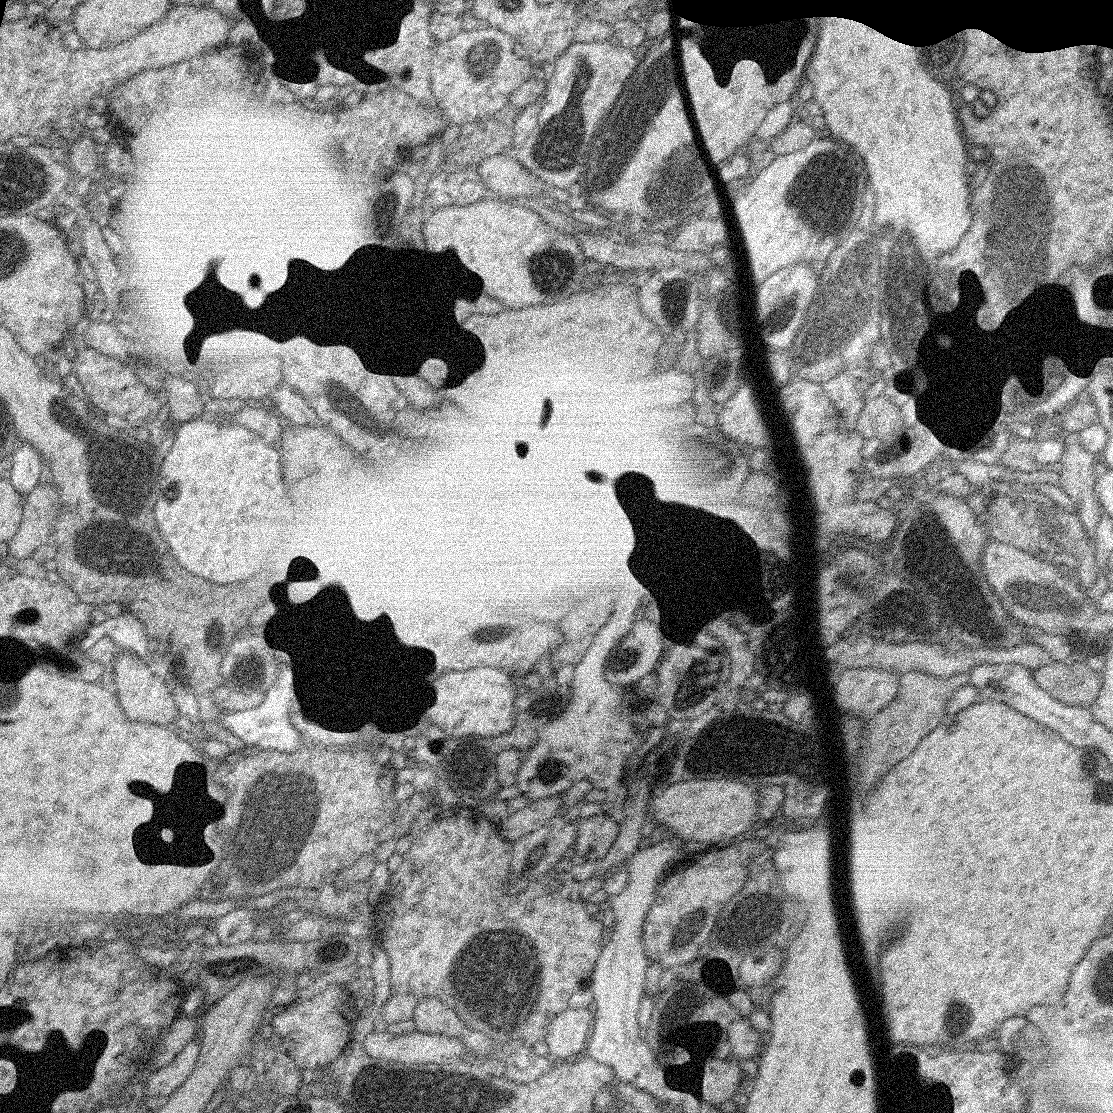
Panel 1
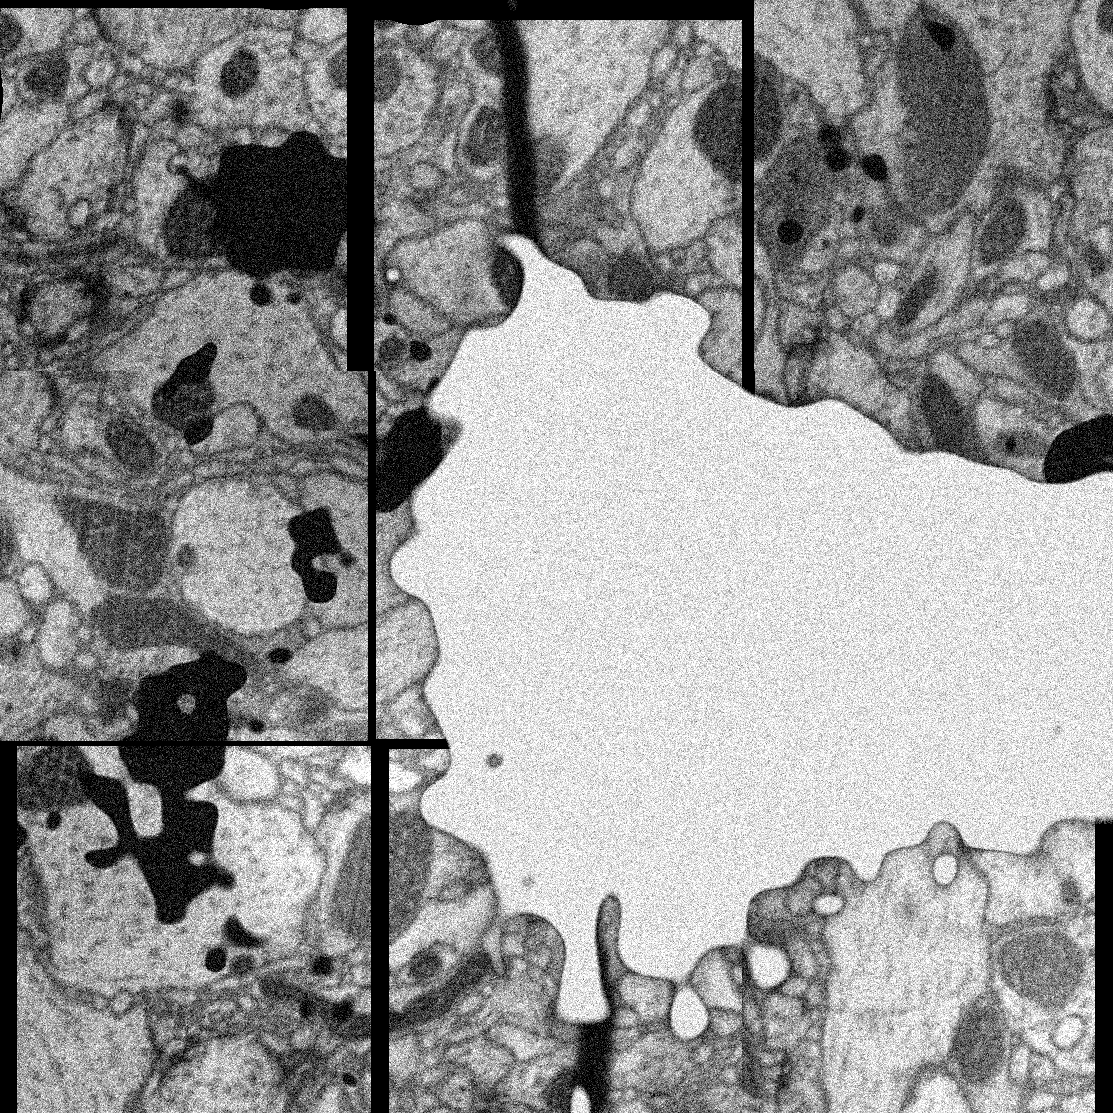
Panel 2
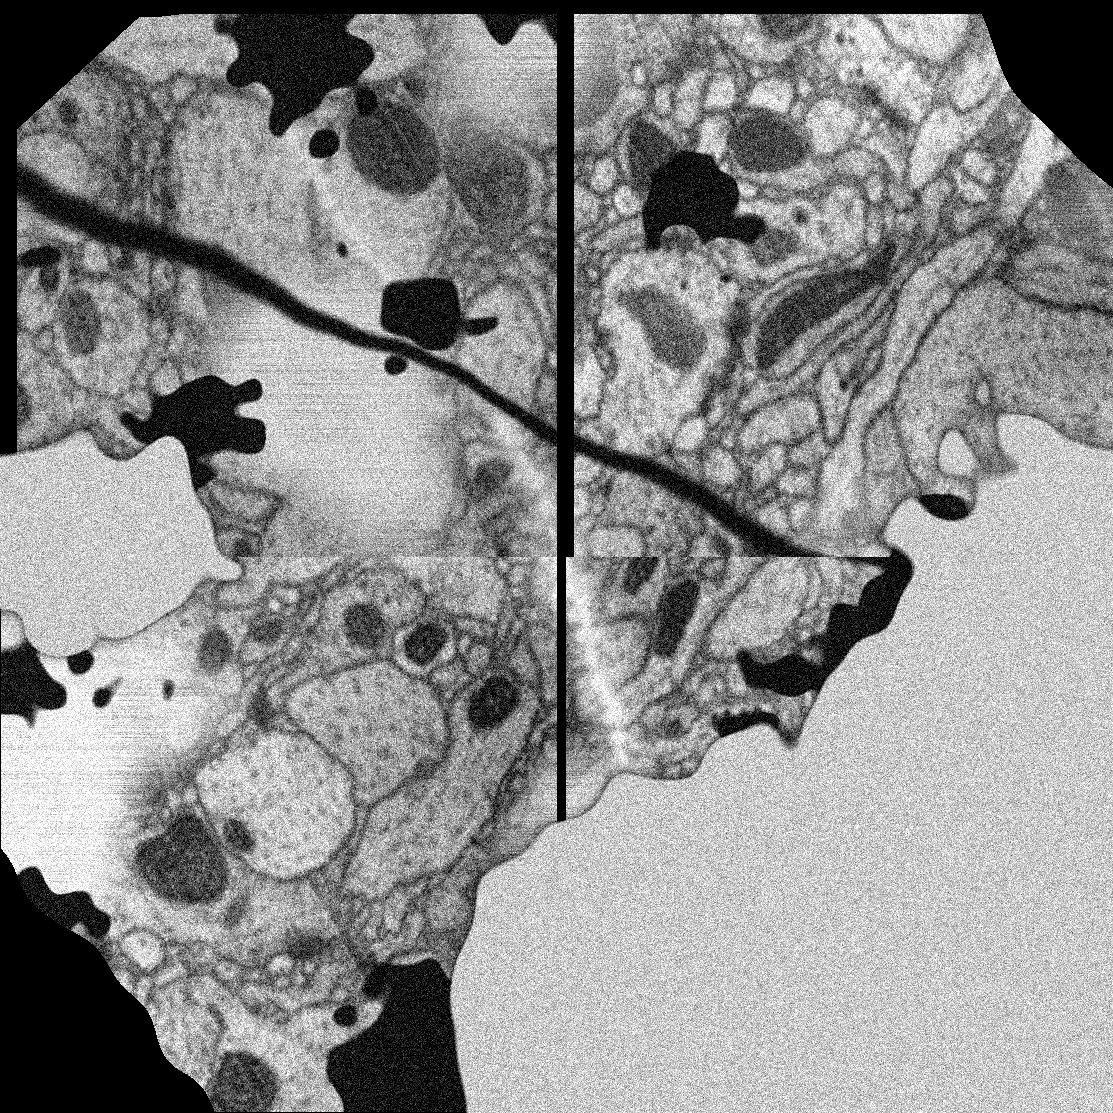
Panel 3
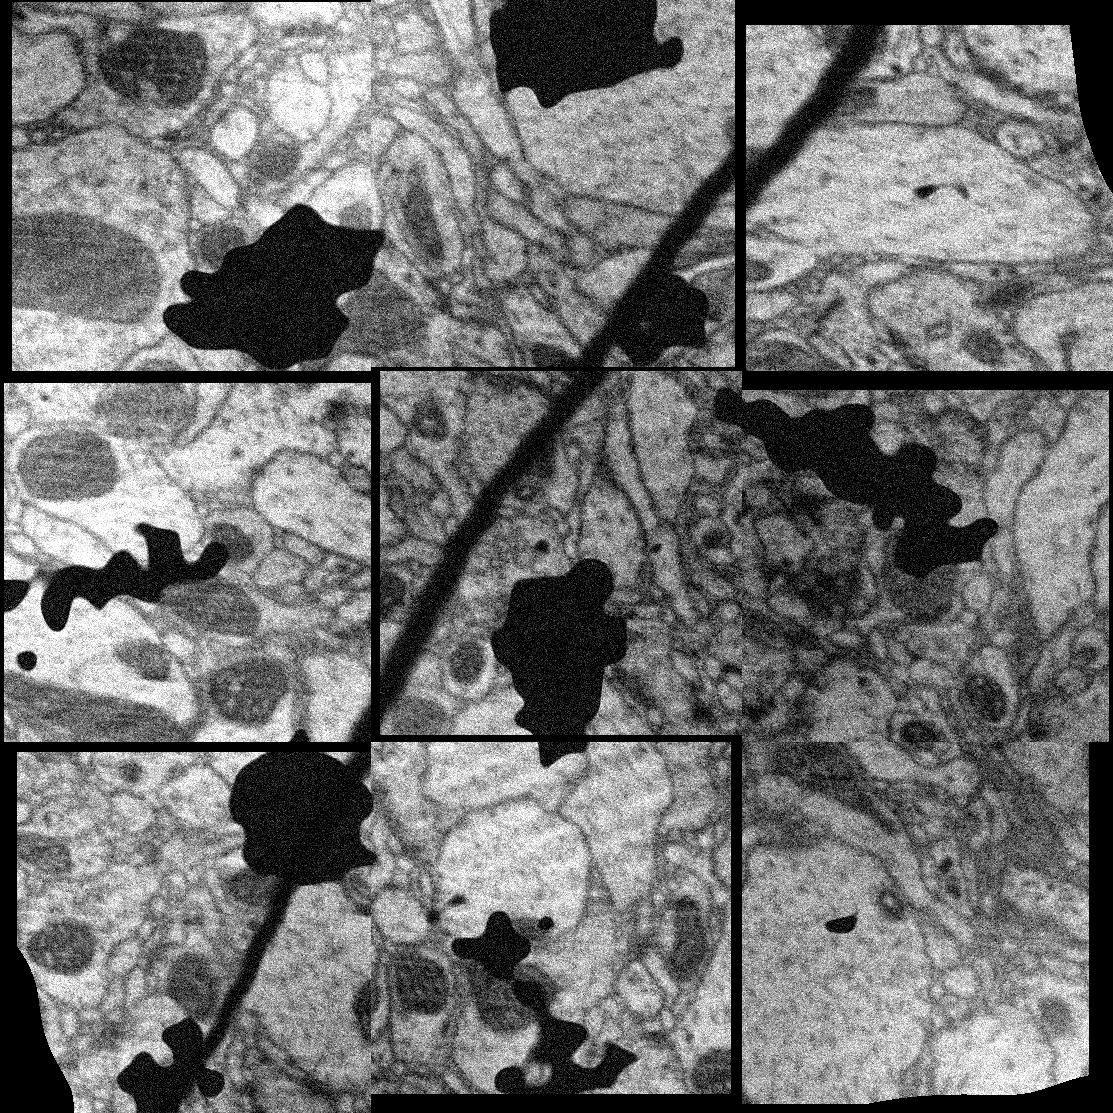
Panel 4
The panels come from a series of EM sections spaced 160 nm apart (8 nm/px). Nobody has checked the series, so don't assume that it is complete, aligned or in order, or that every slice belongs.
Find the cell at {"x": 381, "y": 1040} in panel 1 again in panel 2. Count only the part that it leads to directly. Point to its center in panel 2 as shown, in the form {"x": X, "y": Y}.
{"x": 525, "y": 1046}

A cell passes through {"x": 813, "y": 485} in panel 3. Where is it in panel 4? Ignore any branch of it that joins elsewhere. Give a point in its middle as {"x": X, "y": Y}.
{"x": 624, "y": 277}

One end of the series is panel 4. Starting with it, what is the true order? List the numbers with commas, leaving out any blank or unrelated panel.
4, 3, 2, 1

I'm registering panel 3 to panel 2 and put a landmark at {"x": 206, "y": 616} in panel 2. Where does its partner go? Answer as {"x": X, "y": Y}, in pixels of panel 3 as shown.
{"x": 281, "y": 870}

